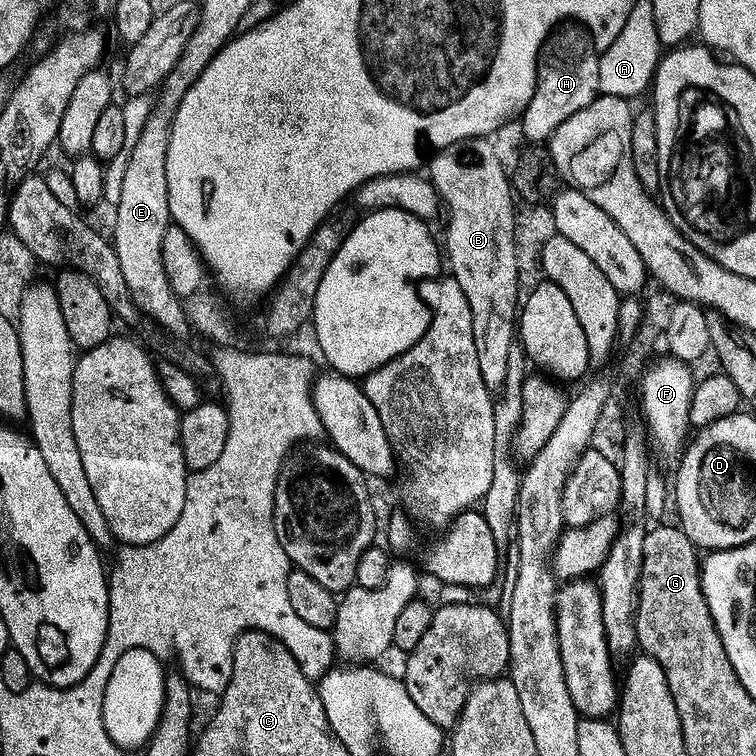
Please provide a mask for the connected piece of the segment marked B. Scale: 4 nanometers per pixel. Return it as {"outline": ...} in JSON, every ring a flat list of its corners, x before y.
{"outline":[[477,138,475,140,459,140,456,144,451,144,445,148,439,149,429,159,427,179,432,181,432,185,439,194,443,207,448,212,448,229,444,232,444,240,442,239,442,248,446,253,446,264,450,267,450,274,458,282,458,286,462,286,462,294,466,294,466,302,470,302,470,322,474,322,474,351,478,354,478,370,482,370,482,382,486,382,489,390,503,389,508,382,508,363,510,362,510,348,518,336,518,311,520,308,520,287,517,276,517,246,515,244,515,220,518,211,517,205,512,205,514,201,514,189,510,183,509,173,506,171,505,161,496,153,496,148,492,145,493,141,488,138]]}

